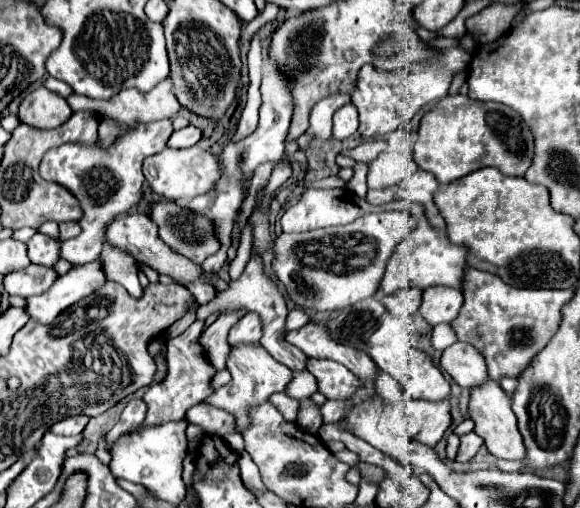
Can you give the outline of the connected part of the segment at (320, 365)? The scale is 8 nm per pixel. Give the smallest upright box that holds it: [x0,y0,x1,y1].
[306,358,360,400]

